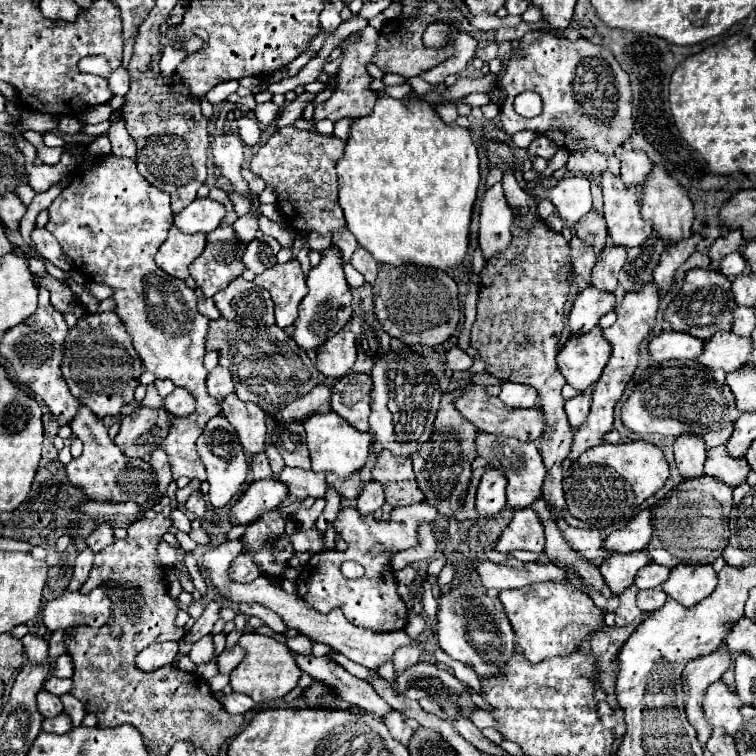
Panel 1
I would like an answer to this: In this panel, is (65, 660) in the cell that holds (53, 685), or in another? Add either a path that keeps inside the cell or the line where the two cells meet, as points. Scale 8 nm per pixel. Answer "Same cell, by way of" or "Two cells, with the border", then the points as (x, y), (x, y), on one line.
Two cells, with the border (50, 674), (57, 676), (58, 678), (72, 679)

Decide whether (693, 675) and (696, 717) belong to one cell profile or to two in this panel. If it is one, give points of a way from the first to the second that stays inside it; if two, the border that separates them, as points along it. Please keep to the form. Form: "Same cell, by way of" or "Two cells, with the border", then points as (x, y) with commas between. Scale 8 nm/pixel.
Same cell, by way of (694, 696)

